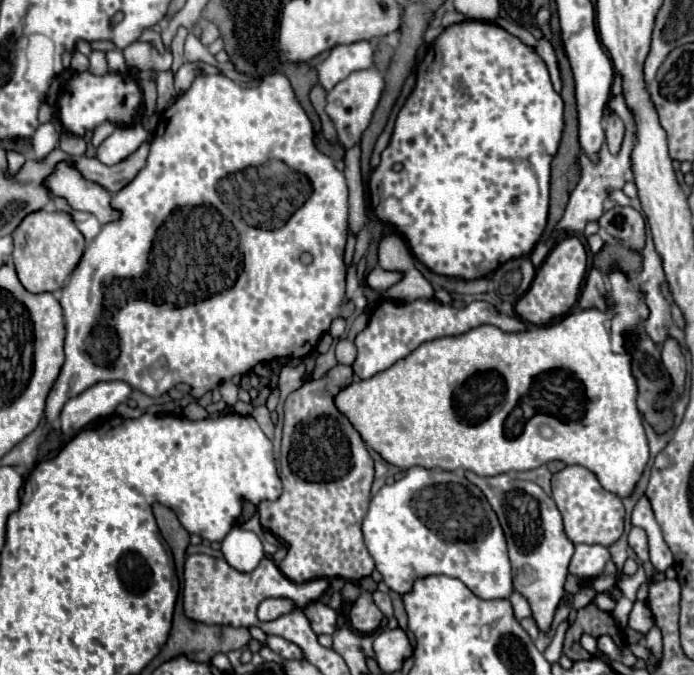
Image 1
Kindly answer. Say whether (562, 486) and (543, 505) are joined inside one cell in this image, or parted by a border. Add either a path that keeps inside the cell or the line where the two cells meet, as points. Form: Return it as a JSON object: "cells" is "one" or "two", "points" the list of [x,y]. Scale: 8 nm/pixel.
{"cells":"two","points":[[551,495],[552,498],[555,500],[555,503],[557,504],[557,509],[559,509],[559,511],[561,512],[565,533],[574,544]]}

